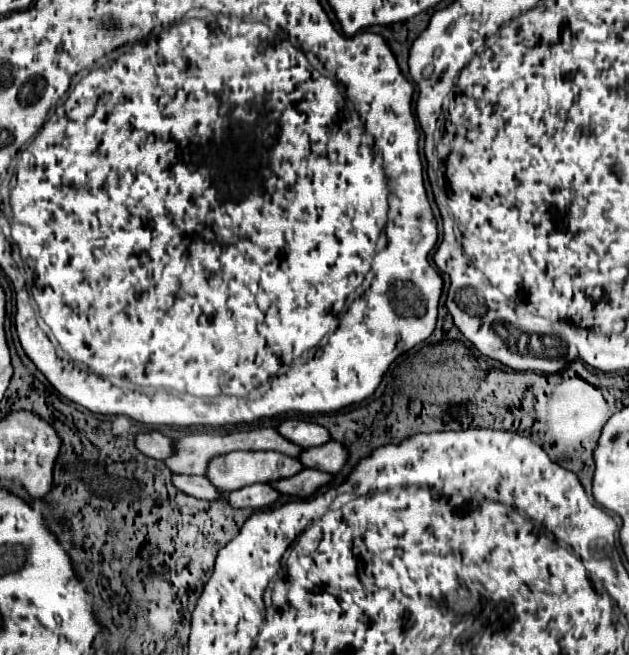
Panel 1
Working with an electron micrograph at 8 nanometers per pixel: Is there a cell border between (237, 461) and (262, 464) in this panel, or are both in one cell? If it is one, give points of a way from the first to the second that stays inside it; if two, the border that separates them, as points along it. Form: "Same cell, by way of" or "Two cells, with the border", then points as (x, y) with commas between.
Same cell, by way of (248, 469)

